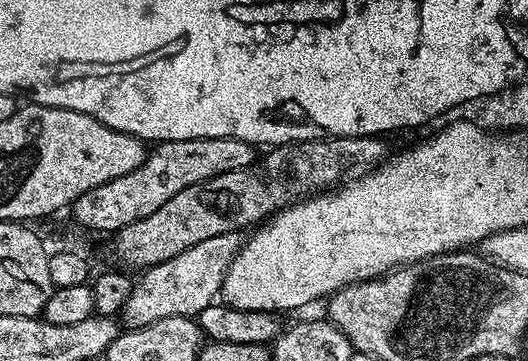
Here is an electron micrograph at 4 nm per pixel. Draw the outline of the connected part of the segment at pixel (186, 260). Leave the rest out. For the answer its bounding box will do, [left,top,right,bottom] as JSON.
[119,231,245,329]

